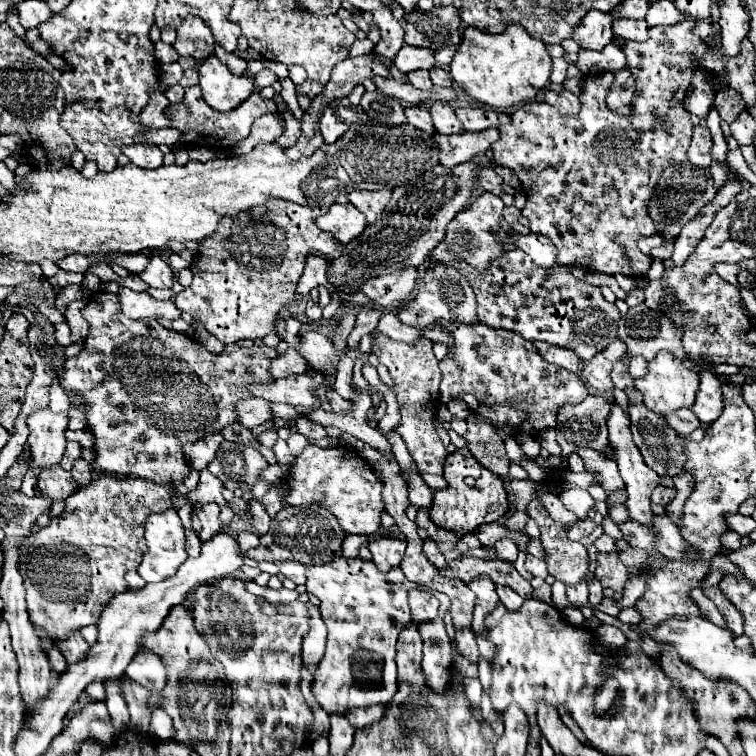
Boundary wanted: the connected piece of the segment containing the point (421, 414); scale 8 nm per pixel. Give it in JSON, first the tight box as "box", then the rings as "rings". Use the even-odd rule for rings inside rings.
{"box":[372,334,446,490],"rings":[[[378,334],[372,340],[372,354],[378,358],[380,364],[384,364],[394,380],[394,392],[400,404],[400,414],[402,420],[400,424],[394,428],[406,442],[412,460],[416,462],[424,482],[432,488],[438,490],[442,486],[446,486],[444,478],[442,478],[442,464],[446,460],[446,448],[442,444],[442,440],[438,438],[438,432],[434,428],[434,418],[440,406],[440,368],[438,368],[438,360],[432,352],[432,342],[428,338],[422,338],[422,342],[418,342],[418,346],[406,346],[400,342],[394,342],[388,336]]]}

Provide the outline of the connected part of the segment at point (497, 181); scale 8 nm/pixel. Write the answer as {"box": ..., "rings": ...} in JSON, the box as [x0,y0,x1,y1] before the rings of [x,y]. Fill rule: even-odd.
{"box":[478,166,504,196],"rings":[[[488,166],[480,168],[480,172],[478,172],[478,184],[480,184],[482,190],[488,190],[492,194],[498,194],[498,196],[504,194],[504,190],[502,190],[504,180],[492,168],[488,168]]]}

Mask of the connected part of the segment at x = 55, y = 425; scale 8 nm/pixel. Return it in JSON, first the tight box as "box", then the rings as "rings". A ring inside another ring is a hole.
{"box":[28,410,68,468],"rings":[[[38,410],[34,416],[28,418],[28,448],[30,448],[30,468],[52,468],[60,464],[64,448],[66,448],[66,438],[64,432],[68,428],[68,416],[66,414],[52,414],[50,410]]]}

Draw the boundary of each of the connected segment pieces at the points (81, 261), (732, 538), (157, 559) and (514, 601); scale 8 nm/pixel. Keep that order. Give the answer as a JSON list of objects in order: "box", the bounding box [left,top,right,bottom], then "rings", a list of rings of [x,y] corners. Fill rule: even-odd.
[{"box":[56,254,88,272],"rings":[[[70,254],[62,258],[62,262],[56,262],[62,270],[70,272],[86,272],[88,270],[88,256],[86,254]]]},{"box":[721,530,741,550],"rings":[[[728,530],[721,537],[721,544],[731,550],[737,550],[741,547],[741,536],[732,530]]]},{"box":[138,510,188,582],"rings":[[[176,510],[152,514],[146,522],[148,552],[138,566],[138,574],[146,582],[162,582],[170,578],[188,558],[184,550],[184,528]]]},{"box":[496,586,524,610],"rings":[[[496,586],[496,592],[500,596],[500,602],[508,608],[508,610],[518,610],[518,606],[522,606],[524,598],[518,596],[514,590],[506,588],[506,586]]]}]

